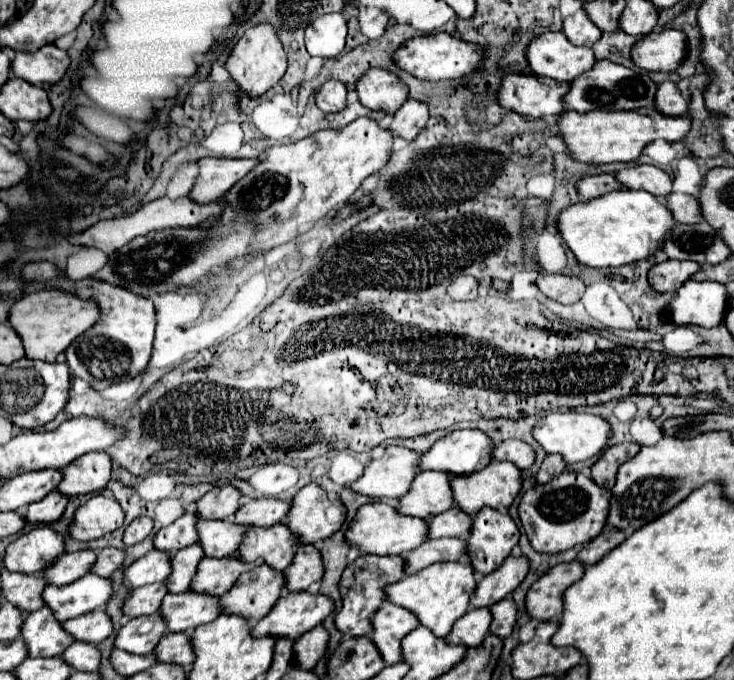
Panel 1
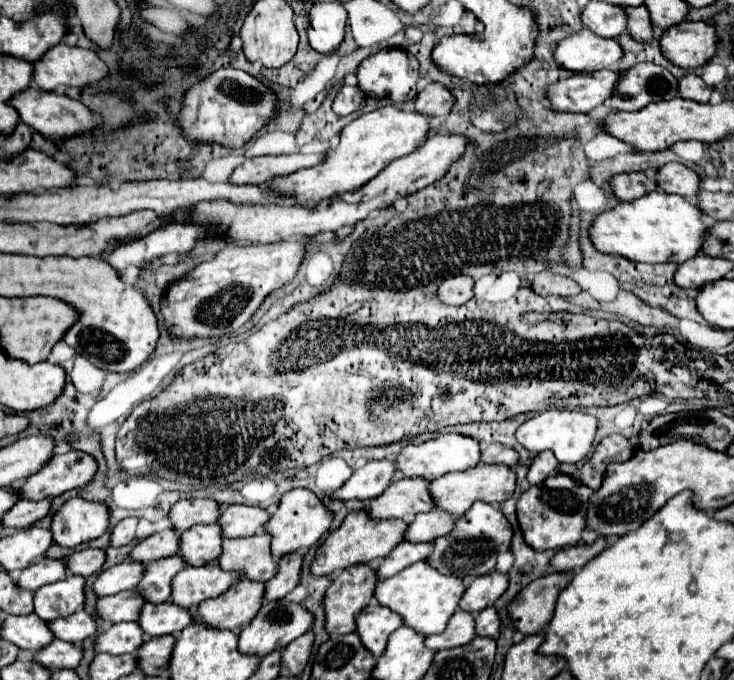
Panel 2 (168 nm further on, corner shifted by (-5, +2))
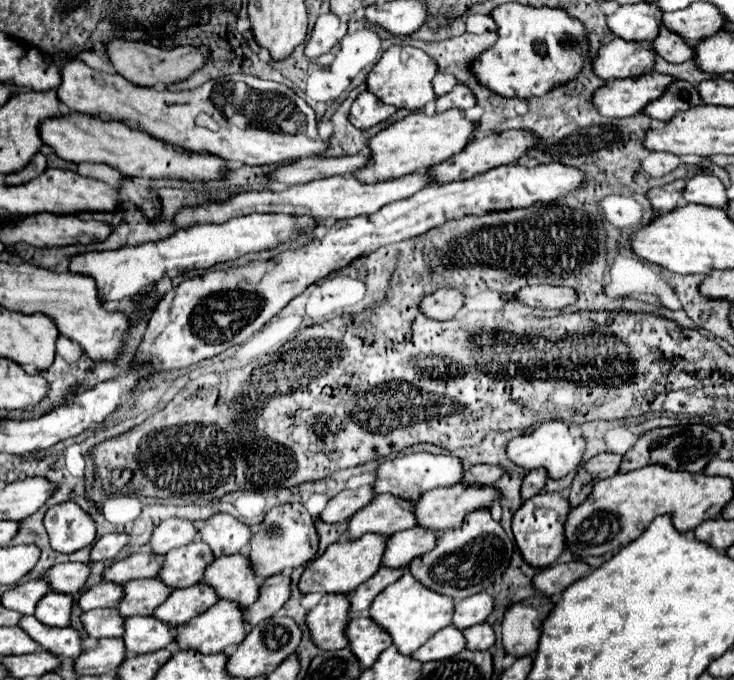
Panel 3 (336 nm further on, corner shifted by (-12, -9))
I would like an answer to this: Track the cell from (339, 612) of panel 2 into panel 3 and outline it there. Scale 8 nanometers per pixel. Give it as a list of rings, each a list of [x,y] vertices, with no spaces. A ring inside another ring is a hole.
[[[326,594],[320,602],[306,614],[306,626],[310,638],[320,650],[340,650],[348,646],[344,634],[348,620],[348,600],[340,594]]]

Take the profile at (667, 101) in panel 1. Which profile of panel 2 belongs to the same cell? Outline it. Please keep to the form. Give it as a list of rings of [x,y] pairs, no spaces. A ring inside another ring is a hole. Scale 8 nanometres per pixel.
[[[689,73],[683,79],[679,79],[679,89],[677,89],[679,97],[689,99],[689,101],[697,101],[697,103],[707,103],[709,95],[713,93],[713,89],[709,85],[703,83],[701,77]]]

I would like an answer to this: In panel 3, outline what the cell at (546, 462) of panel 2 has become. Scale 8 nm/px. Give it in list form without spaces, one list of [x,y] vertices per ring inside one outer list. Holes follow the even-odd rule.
[[[538,468],[538,470],[530,470],[524,480],[522,480],[522,488],[520,488],[520,496],[522,500],[528,500],[536,494],[540,494],[544,490],[544,484],[546,484],[548,476],[546,476],[546,470],[544,468]]]

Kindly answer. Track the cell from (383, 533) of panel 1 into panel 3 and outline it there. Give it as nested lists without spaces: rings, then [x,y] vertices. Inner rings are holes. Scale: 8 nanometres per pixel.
[[[364,534],[358,540],[340,540],[326,548],[326,552],[318,558],[314,558],[302,572],[298,588],[302,594],[308,592],[324,592],[324,594],[350,594],[354,592],[362,582],[366,582],[378,568],[380,558],[386,548],[386,536],[376,534]]]

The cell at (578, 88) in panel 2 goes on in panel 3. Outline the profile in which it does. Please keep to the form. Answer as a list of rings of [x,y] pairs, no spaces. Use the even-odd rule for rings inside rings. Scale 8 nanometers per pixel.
[[[650,72],[638,78],[624,80],[608,80],[604,88],[596,90],[594,104],[598,106],[602,116],[624,118],[642,112],[648,102],[658,100],[664,94],[668,84],[676,82],[674,76]]]

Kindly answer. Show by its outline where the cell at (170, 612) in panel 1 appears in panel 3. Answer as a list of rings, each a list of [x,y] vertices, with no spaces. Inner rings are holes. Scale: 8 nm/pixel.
[[[132,616],[124,620],[124,646],[128,654],[146,654],[166,648],[174,640],[174,628],[152,618]]]

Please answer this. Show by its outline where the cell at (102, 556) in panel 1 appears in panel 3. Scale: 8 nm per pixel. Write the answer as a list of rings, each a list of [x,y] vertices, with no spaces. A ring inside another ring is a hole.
[[[66,562],[66,564],[54,564],[52,570],[44,574],[42,580],[48,582],[50,590],[64,592],[64,594],[76,594],[88,578],[88,566],[80,562]]]

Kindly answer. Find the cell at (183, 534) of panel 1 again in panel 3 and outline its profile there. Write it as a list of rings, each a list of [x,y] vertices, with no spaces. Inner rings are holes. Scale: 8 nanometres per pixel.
[[[140,552],[128,558],[122,558],[114,564],[110,564],[104,572],[102,578],[108,582],[116,584],[126,584],[128,580],[138,580],[138,578],[154,578],[160,570],[162,562],[152,554],[152,552]]]

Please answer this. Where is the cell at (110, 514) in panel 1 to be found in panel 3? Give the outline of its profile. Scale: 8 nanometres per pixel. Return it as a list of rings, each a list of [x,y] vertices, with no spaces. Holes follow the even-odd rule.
[[[76,502],[52,506],[44,516],[44,526],[50,536],[50,546],[62,554],[90,546],[96,536],[94,520]]]

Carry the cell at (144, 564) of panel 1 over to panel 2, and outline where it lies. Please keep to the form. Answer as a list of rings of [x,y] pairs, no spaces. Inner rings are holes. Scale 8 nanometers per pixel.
[[[125,561],[101,571],[93,585],[95,593],[99,597],[105,597],[125,589],[135,589],[137,581],[141,581],[141,569],[145,569],[145,565],[137,565],[137,561]]]

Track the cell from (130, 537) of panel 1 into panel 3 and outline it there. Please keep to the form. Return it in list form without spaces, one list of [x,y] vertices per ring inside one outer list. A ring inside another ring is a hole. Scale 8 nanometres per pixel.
[[[106,534],[100,540],[96,540],[92,544],[90,550],[90,560],[98,562],[98,560],[112,560],[118,556],[118,552],[128,544],[128,536],[126,534]]]

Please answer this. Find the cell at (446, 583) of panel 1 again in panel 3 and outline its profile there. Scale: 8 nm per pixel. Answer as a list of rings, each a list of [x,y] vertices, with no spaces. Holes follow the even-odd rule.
[[[404,572],[394,584],[384,588],[370,606],[370,618],[382,626],[390,636],[400,654],[410,656],[420,648],[428,636],[434,636],[440,628],[446,628],[452,622],[454,602],[448,596],[440,596],[412,578],[410,572]]]

